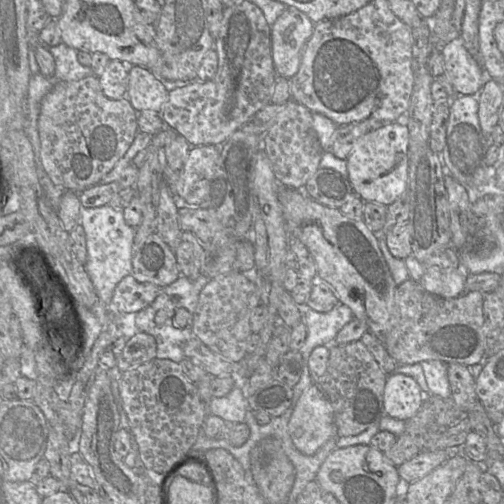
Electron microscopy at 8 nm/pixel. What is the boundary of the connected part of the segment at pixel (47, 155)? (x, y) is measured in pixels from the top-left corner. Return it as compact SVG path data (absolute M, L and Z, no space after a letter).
M94 75L77 81L55 82L42 99L38 116L40 160L51 181L59 187L77 193L100 183L125 155L139 132L137 115L138 112L126 96L119 100L107 98Z

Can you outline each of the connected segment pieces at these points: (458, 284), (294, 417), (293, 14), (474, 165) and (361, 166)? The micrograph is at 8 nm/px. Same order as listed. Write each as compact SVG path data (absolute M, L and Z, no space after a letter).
M426 268L419 284L430 294L444 299L457 298L464 293L467 274L462 269Z
M316 384L301 394L289 419L288 432L295 448L304 455L315 454L336 436L333 407Z
M287 7L271 26L271 52L278 76L289 80L298 72L303 49L312 36L314 26L306 14L294 7Z
M456 96L451 98L447 123L445 146L438 155L443 167L459 184L470 190L477 190L490 182L491 168L486 164L489 147L494 144L487 139L478 118L477 96Z
M397 123L382 124L363 136L346 160L348 180L355 194L364 202L385 206L400 198L407 189L409 143L408 126Z

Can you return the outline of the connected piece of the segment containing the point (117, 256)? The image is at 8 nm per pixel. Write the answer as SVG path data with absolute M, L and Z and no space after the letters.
M111 205L82 207L80 210L80 225L85 231L87 245L84 266L100 302L106 308L109 308L117 284L132 271L135 228L126 223L122 210Z

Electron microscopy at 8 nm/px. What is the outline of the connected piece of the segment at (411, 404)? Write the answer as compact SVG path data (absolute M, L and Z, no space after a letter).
M400 373L387 376L383 393L386 415L406 422L418 413L424 401L423 392L413 378Z

